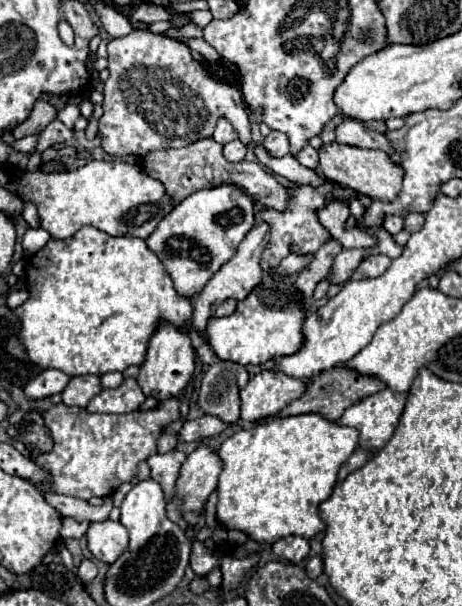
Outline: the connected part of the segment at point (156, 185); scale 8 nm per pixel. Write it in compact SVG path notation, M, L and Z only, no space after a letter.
M91 160L71 172L27 172L19 184L19 196L37 206L41 228L55 240L69 238L85 224L109 236L145 240L173 208L159 180L149 178L139 164L121 160Z

